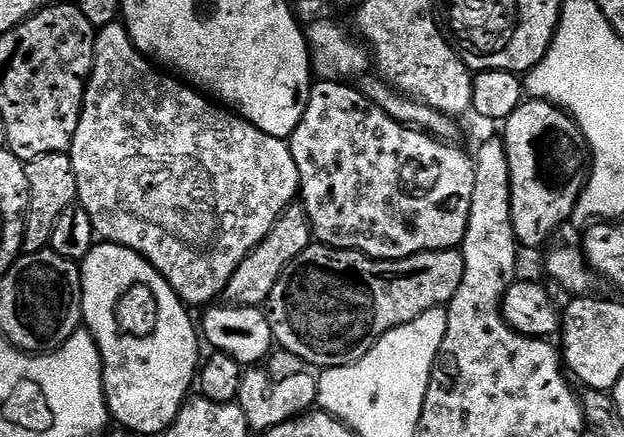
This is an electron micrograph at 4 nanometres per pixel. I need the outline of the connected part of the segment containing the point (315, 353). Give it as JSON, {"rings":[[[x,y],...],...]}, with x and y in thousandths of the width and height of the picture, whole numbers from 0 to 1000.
{"rings":[[[500,554],[498,563],[490,565],[450,625],[444,652],[438,652],[438,670],[428,682],[425,719],[434,746],[436,778],[452,801],[462,803],[463,808],[476,808],[476,817],[487,822],[500,842],[529,844],[532,840],[551,840],[561,831],[571,831],[579,817],[585,817],[585,808],[591,808],[591,799],[598,799],[598,789],[604,789],[604,780],[611,771],[617,771],[617,762],[623,762],[630,753],[636,753],[643,744],[649,744],[655,735],[675,725],[675,716],[681,716],[688,707],[710,703],[721,693],[739,652],[739,634],[744,625],[745,597],[742,595],[740,581],[729,570],[676,574],[673,584],[657,584],[647,593],[593,593],[590,584],[582,584],[575,574],[548,574],[545,565],[524,565],[514,554]]]}

